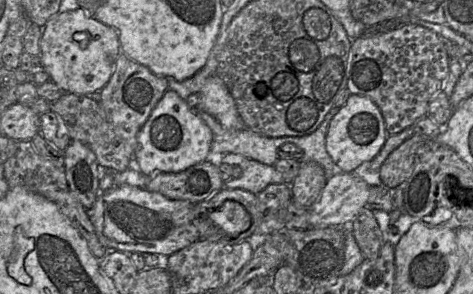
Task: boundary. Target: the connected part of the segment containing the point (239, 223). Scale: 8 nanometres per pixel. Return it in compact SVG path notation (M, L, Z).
M226 200L208 213L211 221L227 235L237 235L250 227L251 218L246 208L235 200Z

